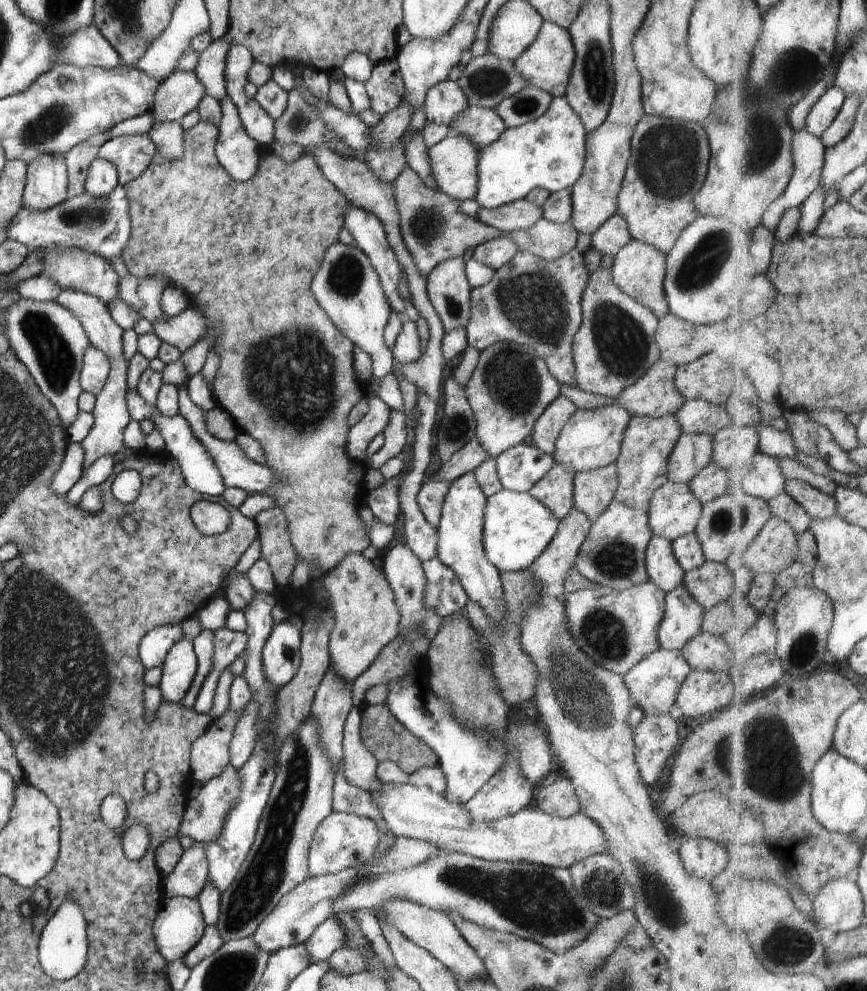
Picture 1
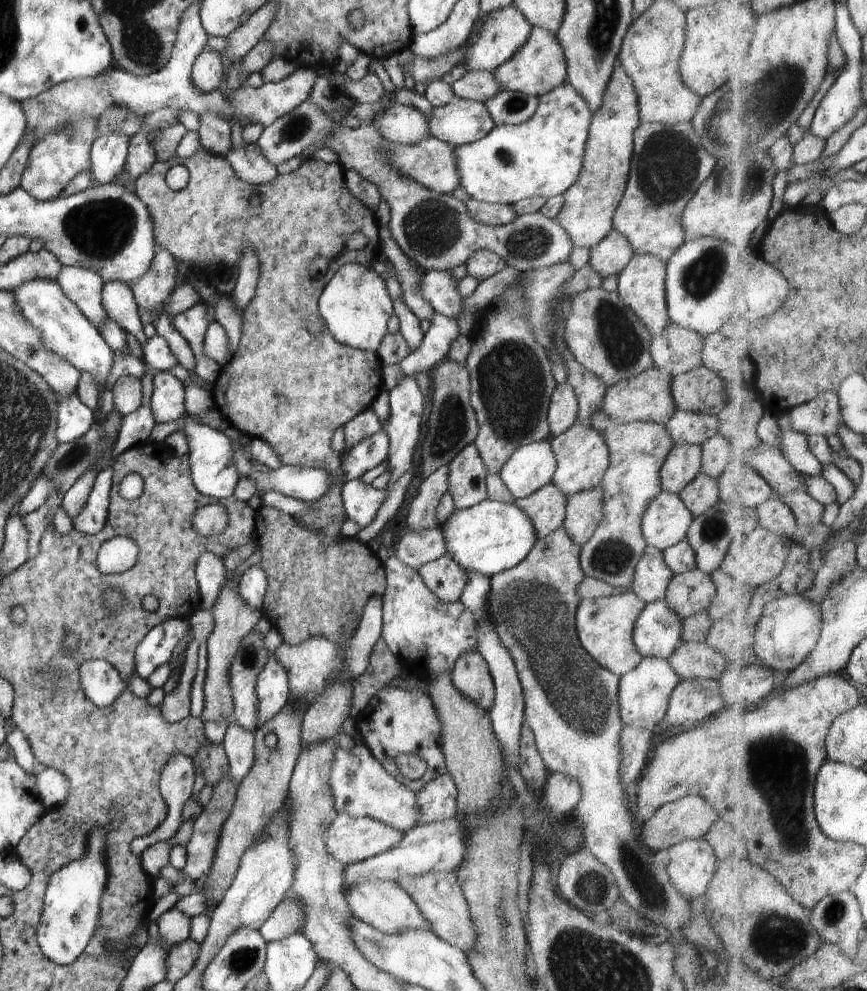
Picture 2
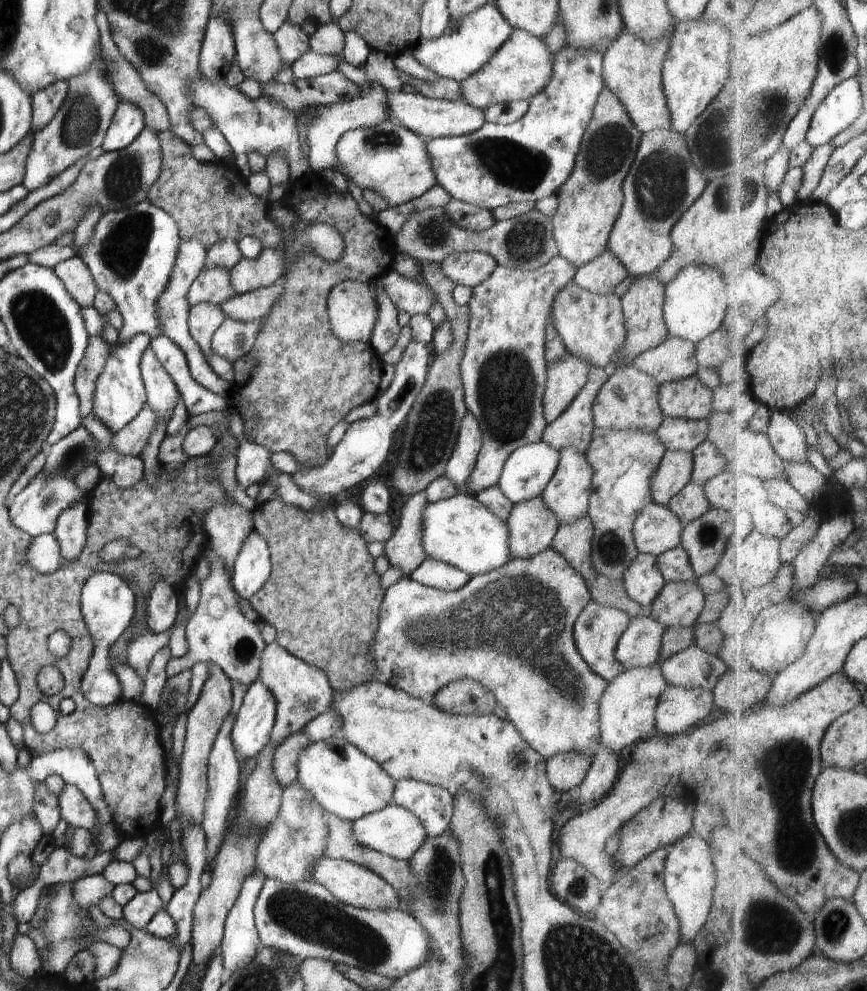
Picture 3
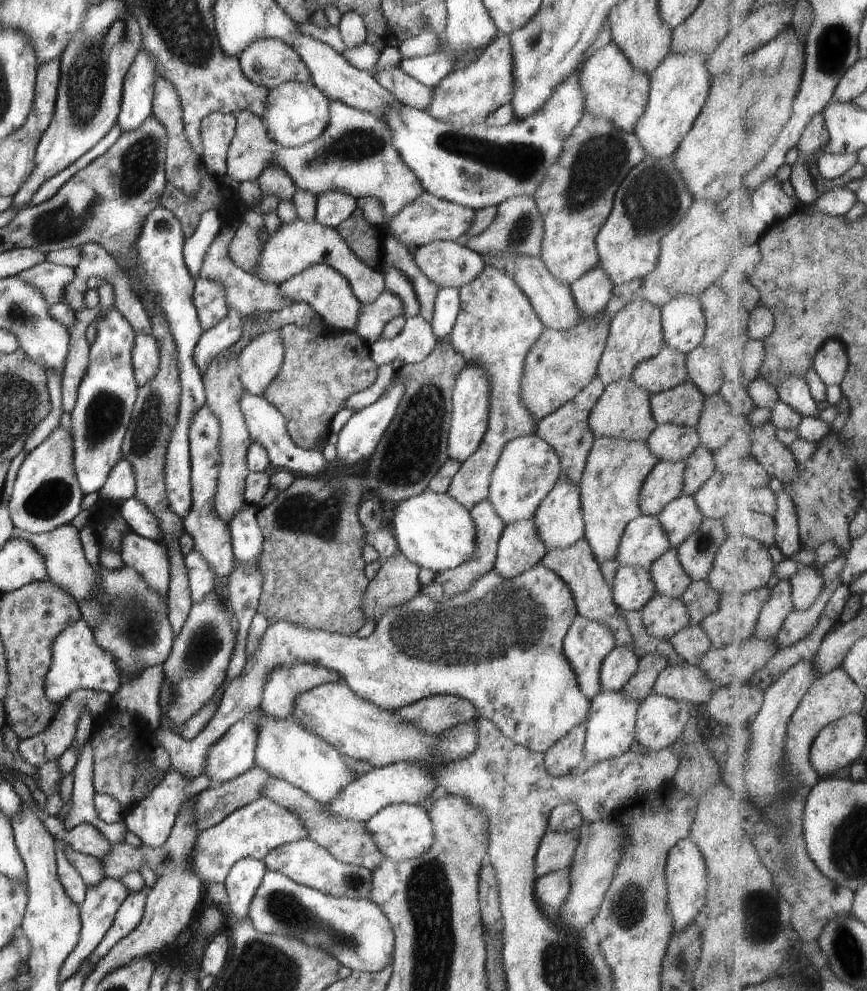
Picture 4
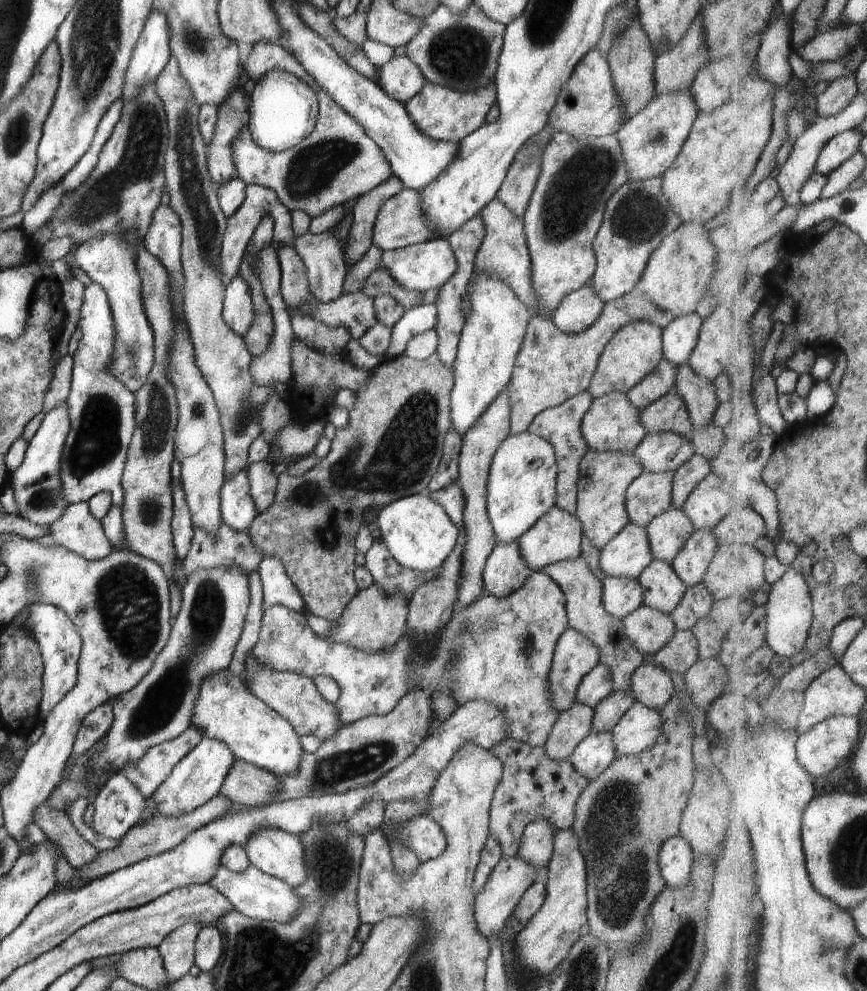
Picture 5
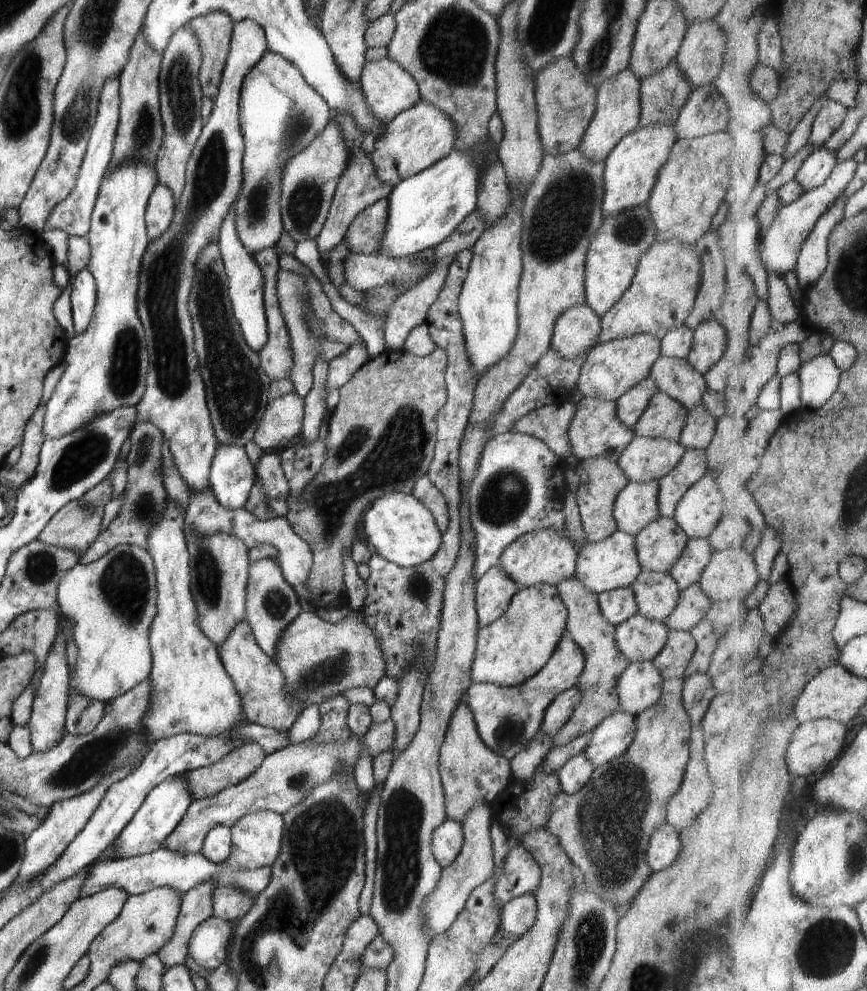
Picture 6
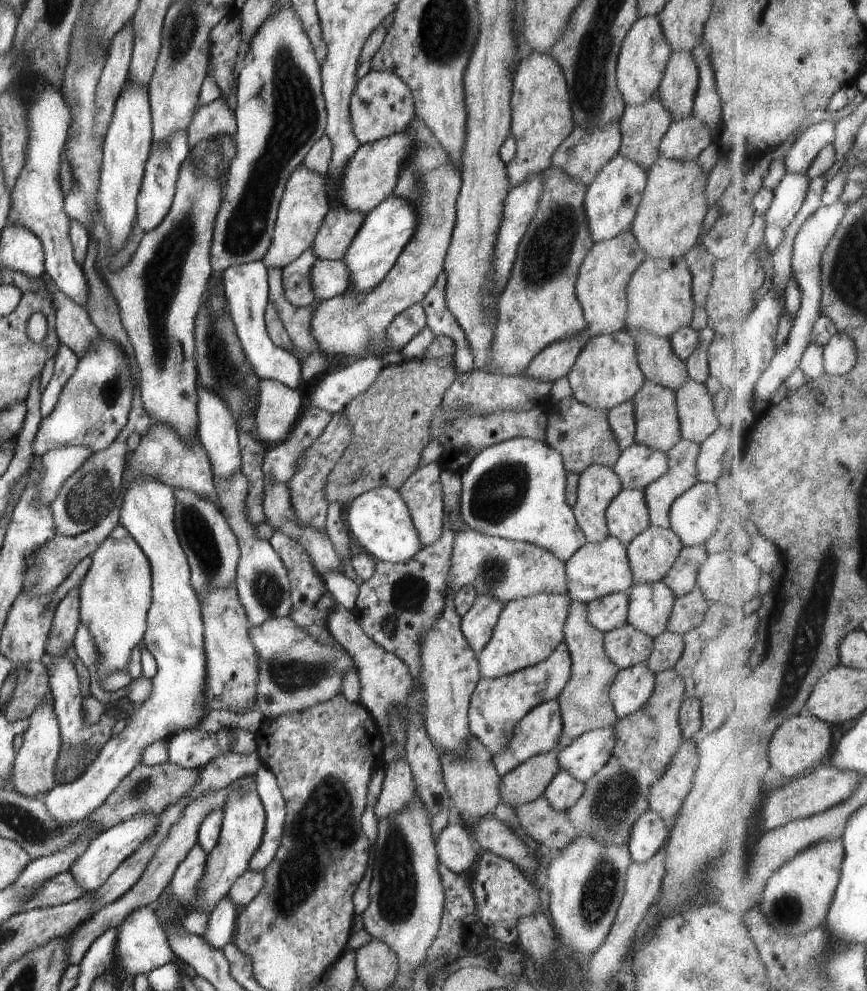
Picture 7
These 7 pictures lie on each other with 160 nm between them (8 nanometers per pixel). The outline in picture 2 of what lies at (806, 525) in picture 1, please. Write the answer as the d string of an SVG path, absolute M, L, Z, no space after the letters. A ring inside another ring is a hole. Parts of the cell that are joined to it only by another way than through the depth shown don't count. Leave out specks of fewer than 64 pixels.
M778 492L764 505L757 507L761 524L768 527L772 532L792 539L796 534L800 522L792 507L782 500Z

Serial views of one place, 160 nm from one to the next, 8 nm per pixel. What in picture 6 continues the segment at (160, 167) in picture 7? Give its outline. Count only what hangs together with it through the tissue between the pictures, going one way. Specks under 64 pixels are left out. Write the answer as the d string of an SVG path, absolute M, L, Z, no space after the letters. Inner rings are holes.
M157 183L152 189L145 210L145 225L150 241L161 237L172 222L175 200L170 187Z

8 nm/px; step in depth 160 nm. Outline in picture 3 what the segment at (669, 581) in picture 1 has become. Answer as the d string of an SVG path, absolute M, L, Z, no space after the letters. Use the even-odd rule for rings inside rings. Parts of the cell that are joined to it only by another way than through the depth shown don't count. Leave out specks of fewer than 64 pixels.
M639 553L622 578L626 594L648 610L667 584L657 566L657 557Z

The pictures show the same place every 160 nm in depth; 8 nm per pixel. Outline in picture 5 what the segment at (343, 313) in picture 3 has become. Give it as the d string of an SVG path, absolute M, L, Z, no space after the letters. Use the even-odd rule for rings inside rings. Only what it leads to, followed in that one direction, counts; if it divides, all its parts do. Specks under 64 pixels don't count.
M332 225L327 228L322 234L311 235L305 232L304 235L295 234L296 254L304 263L309 289L312 294L319 300L320 303L329 303L341 295L341 288L344 282L347 266L343 261L343 250L341 248L341 240L337 235L337 226Z

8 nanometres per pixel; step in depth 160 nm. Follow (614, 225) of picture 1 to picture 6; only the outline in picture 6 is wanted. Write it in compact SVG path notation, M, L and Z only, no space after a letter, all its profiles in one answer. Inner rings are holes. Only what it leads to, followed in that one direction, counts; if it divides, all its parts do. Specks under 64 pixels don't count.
M584 304L569 308L556 321L550 349L561 359L582 357L596 342L601 333L601 321Z

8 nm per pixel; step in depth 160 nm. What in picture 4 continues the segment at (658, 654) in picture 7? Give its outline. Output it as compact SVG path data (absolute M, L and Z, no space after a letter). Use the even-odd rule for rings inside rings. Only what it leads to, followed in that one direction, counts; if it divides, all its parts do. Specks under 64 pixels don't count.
M688 625L668 639L674 650L688 665L699 666L702 658L708 654L712 644L708 634L702 630L702 626Z

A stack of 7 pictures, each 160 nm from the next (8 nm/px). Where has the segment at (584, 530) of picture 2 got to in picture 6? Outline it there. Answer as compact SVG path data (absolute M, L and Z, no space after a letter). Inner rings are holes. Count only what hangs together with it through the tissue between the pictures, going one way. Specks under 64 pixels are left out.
M575 576L561 582L556 588L557 595L567 610L566 632L581 648L585 658L584 668L577 680L577 688L581 691L579 703L575 706L570 720L558 729L553 738L554 746L561 747L576 737L592 733L605 718L619 711L616 681L630 662L616 648L614 642L616 627L602 616L597 594L587 591Z

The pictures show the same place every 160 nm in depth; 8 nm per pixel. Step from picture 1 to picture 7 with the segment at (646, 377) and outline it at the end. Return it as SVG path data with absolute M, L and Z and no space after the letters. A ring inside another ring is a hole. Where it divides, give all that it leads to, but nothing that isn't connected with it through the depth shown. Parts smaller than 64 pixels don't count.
M574 396L566 397L548 408L545 437L542 441L560 453L568 472L580 474L587 466L592 465L613 468L621 452L608 422L608 411L590 408L577 401Z

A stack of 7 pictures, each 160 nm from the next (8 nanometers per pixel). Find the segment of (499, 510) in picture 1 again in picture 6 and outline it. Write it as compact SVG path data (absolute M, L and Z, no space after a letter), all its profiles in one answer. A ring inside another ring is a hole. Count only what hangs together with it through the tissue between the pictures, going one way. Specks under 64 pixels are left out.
M390 493L377 498L364 511L363 526L368 544L382 558L401 567L418 566L430 560L438 550L442 538L433 514L419 500L404 493Z

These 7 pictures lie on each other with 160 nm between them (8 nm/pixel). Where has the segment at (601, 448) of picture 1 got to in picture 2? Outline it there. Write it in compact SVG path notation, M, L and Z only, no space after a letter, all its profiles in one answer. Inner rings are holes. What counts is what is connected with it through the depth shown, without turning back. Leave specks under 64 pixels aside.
M572 425L566 432L552 437L550 444L557 460L556 472L551 482L562 494L572 497L573 494L592 490L601 484L609 463L609 452L602 435L592 426Z

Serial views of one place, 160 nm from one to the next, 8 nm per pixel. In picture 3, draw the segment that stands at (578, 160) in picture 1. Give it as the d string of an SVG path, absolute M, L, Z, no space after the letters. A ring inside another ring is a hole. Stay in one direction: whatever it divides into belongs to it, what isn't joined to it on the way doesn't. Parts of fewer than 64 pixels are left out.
M564 48L554 55L554 72L552 72L552 78L550 78L548 86L544 87L538 94L532 96L532 98L527 101L529 103L529 110L518 122L508 125L486 122L480 130L472 132L472 134L452 138L436 138L426 142L426 150L428 150L428 156L430 156L430 166L432 166L434 176L436 176L436 185L444 188L444 190L452 196L453 200L474 204L474 206L486 208L487 210L493 210L511 203L538 202L550 196L557 195L560 188L566 184L566 180L570 178L570 174L574 172L576 155L582 146L582 138L584 134L586 134L586 128L590 125L596 102L604 86L604 82L602 81L602 62L603 54L600 50L574 50L574 48Z

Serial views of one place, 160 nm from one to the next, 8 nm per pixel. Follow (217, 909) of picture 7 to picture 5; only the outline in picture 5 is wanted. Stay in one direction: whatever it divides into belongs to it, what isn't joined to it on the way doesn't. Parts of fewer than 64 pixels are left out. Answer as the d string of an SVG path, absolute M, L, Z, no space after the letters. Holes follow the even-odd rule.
M203 926L195 940L195 964L202 973L210 973L222 956L223 936L220 927Z

